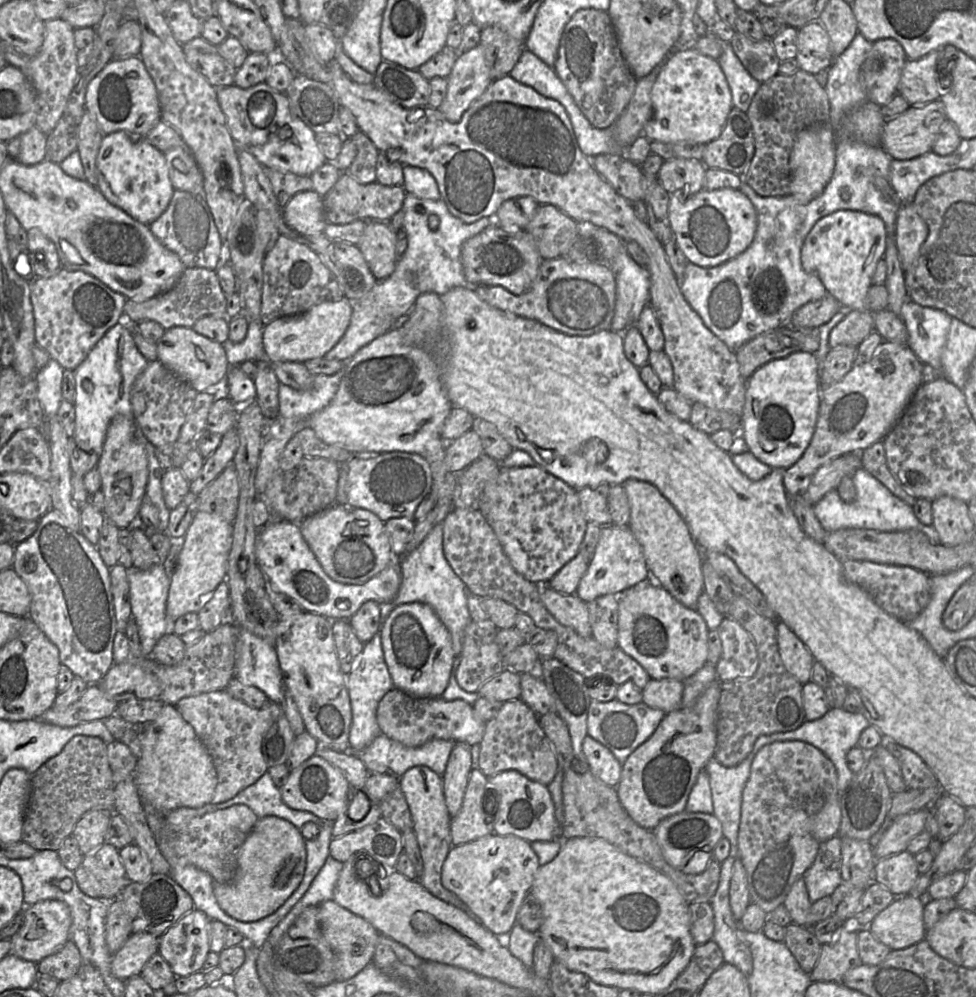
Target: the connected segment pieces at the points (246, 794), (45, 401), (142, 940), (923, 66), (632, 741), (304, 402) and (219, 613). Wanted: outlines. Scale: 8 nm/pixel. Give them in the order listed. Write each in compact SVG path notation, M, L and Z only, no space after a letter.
M268 771L264 773L254 784L240 791L233 798L221 803L210 802L207 804L214 804L219 810L226 809L234 804L244 804L248 806L259 818L277 816L288 820L299 829L307 822L312 821L318 825L322 825L322 822L324 822L323 819L319 818L311 812L292 809L286 805L282 799L280 789L274 784Z
M54 359L36 374L38 398L41 402L45 415L55 417L57 415L62 396L62 380L64 368Z
M147 932L132 933L113 954L111 973L123 981L141 975L147 961L158 953L158 948L159 938Z
M940 49L934 50L920 59L905 61L898 84L898 94L910 106L925 105L949 92L941 87Z
M616 699L609 702L592 700L588 708L587 734L607 747L623 765L628 756L654 733L665 715L664 711L642 702L629 705Z
M344 368L332 375L314 375L311 388L295 390L285 384L279 385L279 416L282 418L305 418L325 408L335 396Z
M224 580L217 586L209 601L197 613L199 628L205 633L216 629L225 623L225 616L227 616L230 608L230 589L228 583Z

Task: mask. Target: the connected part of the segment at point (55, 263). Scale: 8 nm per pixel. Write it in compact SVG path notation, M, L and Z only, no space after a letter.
M37 228L28 230L27 235L27 250L31 255L36 276L55 275L62 268L55 243Z

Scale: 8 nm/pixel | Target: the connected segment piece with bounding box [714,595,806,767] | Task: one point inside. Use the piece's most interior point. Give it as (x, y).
(769, 702)

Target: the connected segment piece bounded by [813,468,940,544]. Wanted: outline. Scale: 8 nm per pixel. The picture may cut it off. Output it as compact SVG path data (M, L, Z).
M856 469L851 479L856 491L855 501L845 503L836 490L831 490L813 505L815 516L826 533L841 529L868 529L879 532L917 530L925 534L932 544L940 543L932 525L922 524L914 515L911 506L894 496L866 470Z

